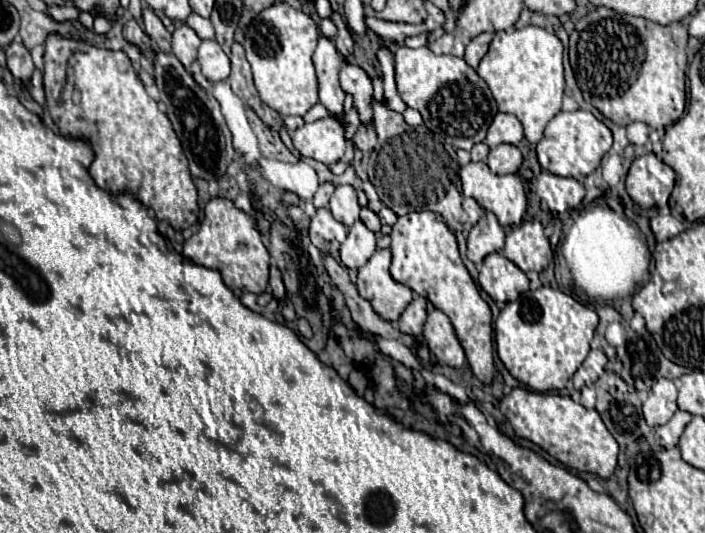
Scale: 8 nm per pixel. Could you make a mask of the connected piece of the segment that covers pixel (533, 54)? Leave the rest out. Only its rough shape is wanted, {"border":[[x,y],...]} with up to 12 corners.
{"border":[[496,32],[476,68],[538,142],[560,112],[562,42]]}

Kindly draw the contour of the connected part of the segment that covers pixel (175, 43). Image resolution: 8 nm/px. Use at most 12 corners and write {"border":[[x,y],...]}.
{"border":[[178,24],[172,54],[188,68],[202,40],[190,26]]}

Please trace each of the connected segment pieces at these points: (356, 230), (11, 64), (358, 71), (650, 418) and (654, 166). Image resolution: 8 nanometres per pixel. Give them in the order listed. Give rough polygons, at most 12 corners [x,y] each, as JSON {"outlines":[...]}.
{"outlines":[[[360,220],[340,246],[342,264],[362,268],[376,252],[376,238]],[[12,42],[6,48],[12,76],[30,82],[34,72],[30,50]],[[356,64],[340,70],[360,122],[372,124],[372,80]],[[660,378],[644,402],[648,426],[666,424],[678,410],[674,382]],[[649,153],[634,158],[626,190],[642,209],[668,204],[675,178]]]}

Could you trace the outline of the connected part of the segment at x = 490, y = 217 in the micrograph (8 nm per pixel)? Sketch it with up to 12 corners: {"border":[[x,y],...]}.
{"border":[[486,212],[468,234],[468,260],[482,260],[504,248],[504,230]]}

